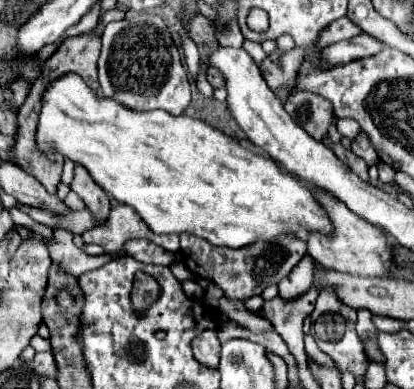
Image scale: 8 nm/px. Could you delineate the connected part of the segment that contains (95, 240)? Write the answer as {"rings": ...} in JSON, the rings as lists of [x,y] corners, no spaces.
{"rings":[[[115,206],[103,226],[95,226],[91,230],[85,230],[82,234],[83,242],[86,244],[98,244],[102,246],[106,253],[122,257],[123,246],[129,240],[135,238],[147,238],[159,246],[163,246],[169,252],[179,252],[179,236],[177,234],[167,234],[167,236],[155,236],[147,228],[147,224],[141,220],[131,206]]]}

